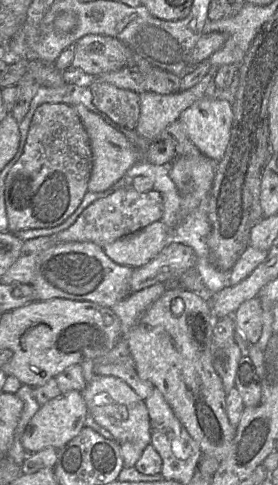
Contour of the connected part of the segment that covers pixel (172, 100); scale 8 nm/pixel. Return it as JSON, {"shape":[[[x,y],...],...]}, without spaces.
{"shape":[[[212,67],[196,85],[185,91],[168,95],[150,91],[140,93],[140,116],[135,128],[137,134],[150,141],[159,140],[166,126],[178,121],[184,110],[205,97],[216,70]]]}

